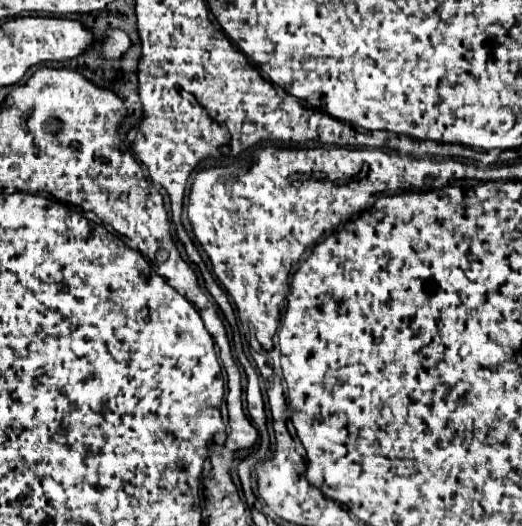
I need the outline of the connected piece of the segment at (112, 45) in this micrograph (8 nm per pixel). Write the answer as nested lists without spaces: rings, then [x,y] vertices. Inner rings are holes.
[[[119,29],[107,31],[107,39],[103,43],[103,55],[107,59],[119,59],[129,49],[129,45],[131,45],[131,41],[123,31],[119,31]]]

